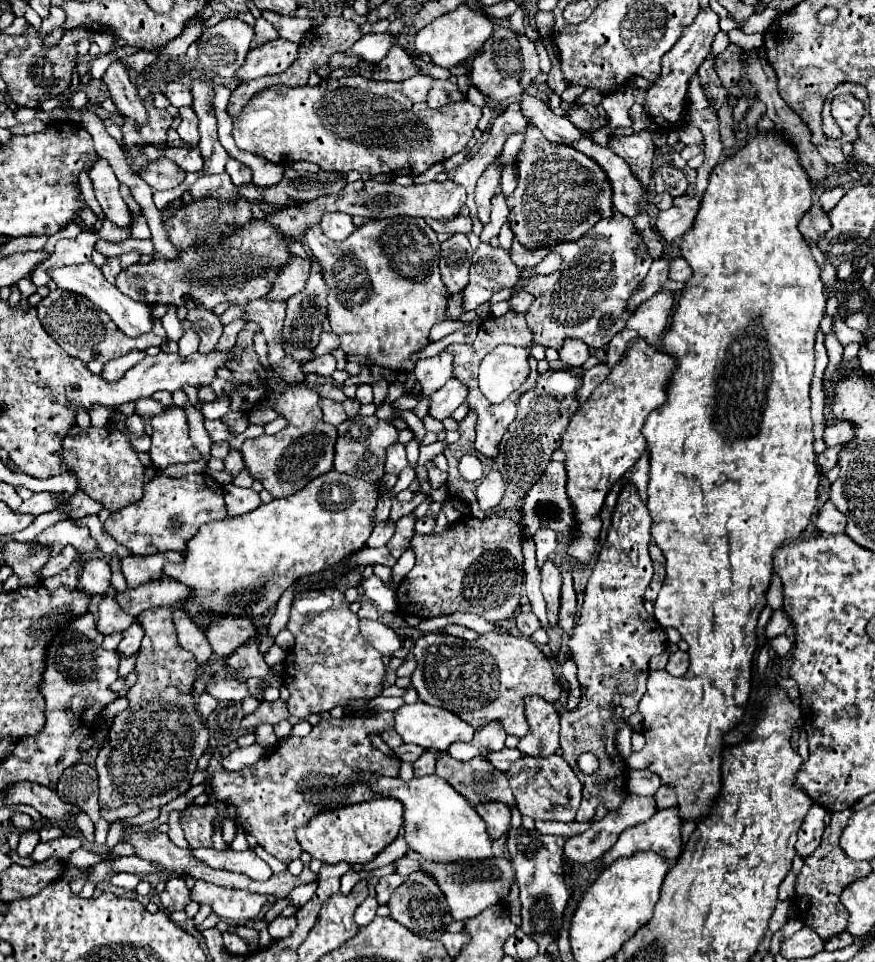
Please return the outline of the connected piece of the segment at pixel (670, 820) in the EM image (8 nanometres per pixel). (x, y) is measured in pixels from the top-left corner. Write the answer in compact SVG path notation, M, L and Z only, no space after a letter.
M677 808L655 812L647 822L627 828L615 846L601 858L599 868L607 868L619 858L629 858L637 852L655 852L669 862L681 854L681 820Z

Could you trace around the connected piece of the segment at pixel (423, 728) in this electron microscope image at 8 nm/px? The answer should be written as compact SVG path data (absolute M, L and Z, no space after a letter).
M417 700L415 704L403 704L399 710L395 710L395 732L407 744L417 744L425 750L437 748L437 750L443 750L443 752L453 742L469 742L475 734L475 730L467 722L463 722L459 716L455 716L455 714L443 710L443 708L423 704L421 700Z

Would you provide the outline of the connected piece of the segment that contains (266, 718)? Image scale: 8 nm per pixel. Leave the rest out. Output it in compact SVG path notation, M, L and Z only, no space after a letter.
M281 698L275 700L275 702L263 700L255 712L247 714L247 716L241 720L241 728L243 728L243 730L255 730L255 728L257 728L259 724L263 724L263 722L277 724L277 722L287 720L287 718L289 718L287 702L283 702Z

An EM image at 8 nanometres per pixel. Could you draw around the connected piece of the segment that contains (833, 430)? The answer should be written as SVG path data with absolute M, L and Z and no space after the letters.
M837 422L837 424L831 424L825 428L825 434L823 434L823 440L825 444L831 448L831 446L839 446L839 444L845 444L853 438L853 426L847 422Z

